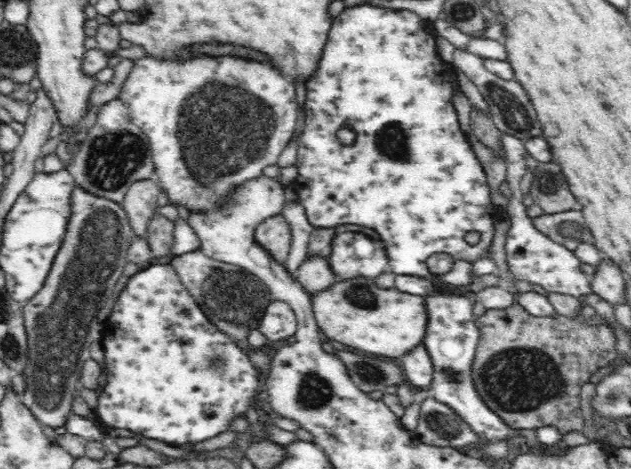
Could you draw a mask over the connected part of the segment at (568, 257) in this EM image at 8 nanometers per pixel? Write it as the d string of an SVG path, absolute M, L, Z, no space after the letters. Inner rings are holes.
M513 192L505 212L511 220L511 230L507 234L507 262L509 262L509 272L515 280L527 280L533 284L543 286L548 293L559 292L559 294L570 294L571 296L587 296L592 292L592 275L581 271L581 262L573 251L558 244L558 241L551 240L539 229L534 227L532 218L527 215L525 204L523 204L523 194Z

